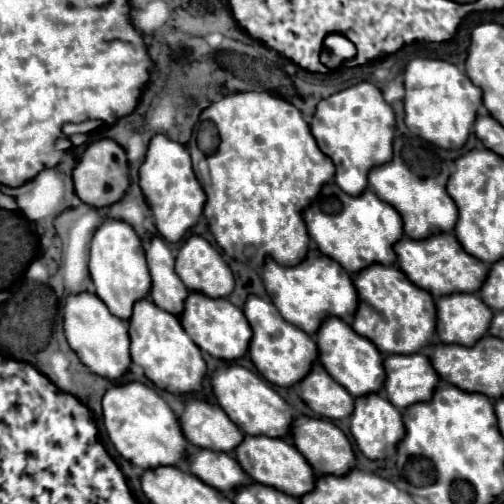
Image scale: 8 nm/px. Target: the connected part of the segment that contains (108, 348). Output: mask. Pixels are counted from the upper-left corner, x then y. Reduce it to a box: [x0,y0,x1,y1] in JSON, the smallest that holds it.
[64,293,130,381]

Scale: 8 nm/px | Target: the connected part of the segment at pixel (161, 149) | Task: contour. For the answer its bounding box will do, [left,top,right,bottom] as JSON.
[140,135,206,243]

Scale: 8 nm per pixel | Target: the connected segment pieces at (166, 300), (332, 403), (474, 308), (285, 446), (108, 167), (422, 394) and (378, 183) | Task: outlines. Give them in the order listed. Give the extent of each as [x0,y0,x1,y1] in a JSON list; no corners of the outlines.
[[146,237,188,315],[300,363,354,419],[436,293,494,347],[236,435,316,499],[74,139,130,207],[384,353,440,409],[368,143,458,239]]

